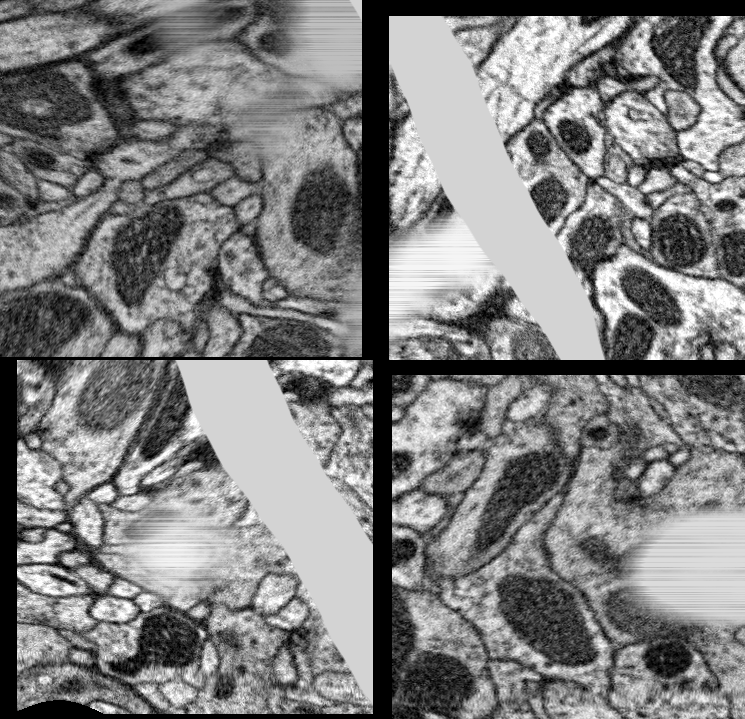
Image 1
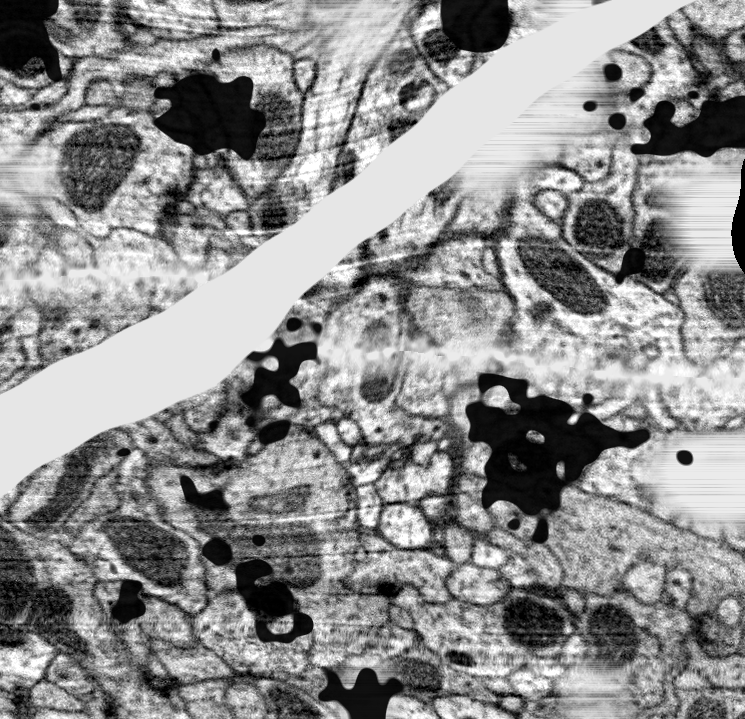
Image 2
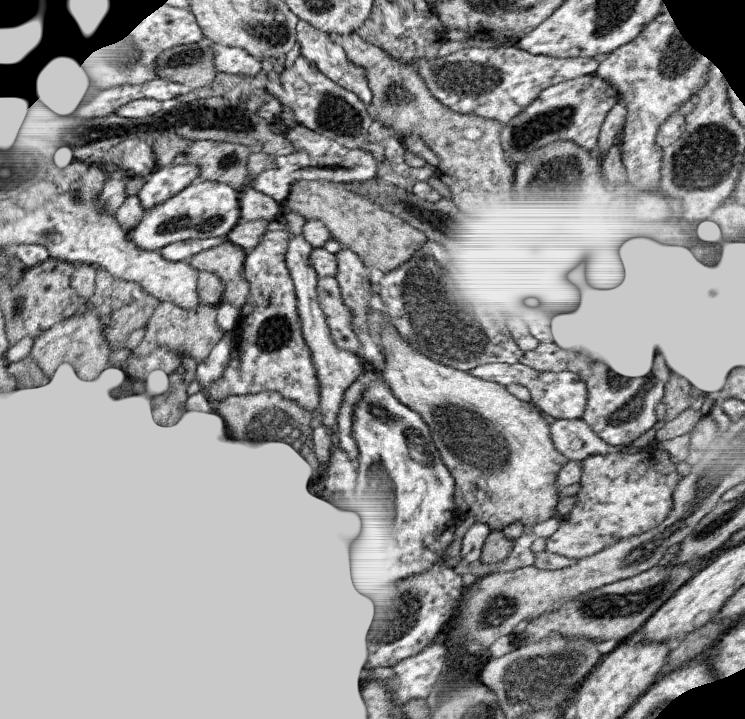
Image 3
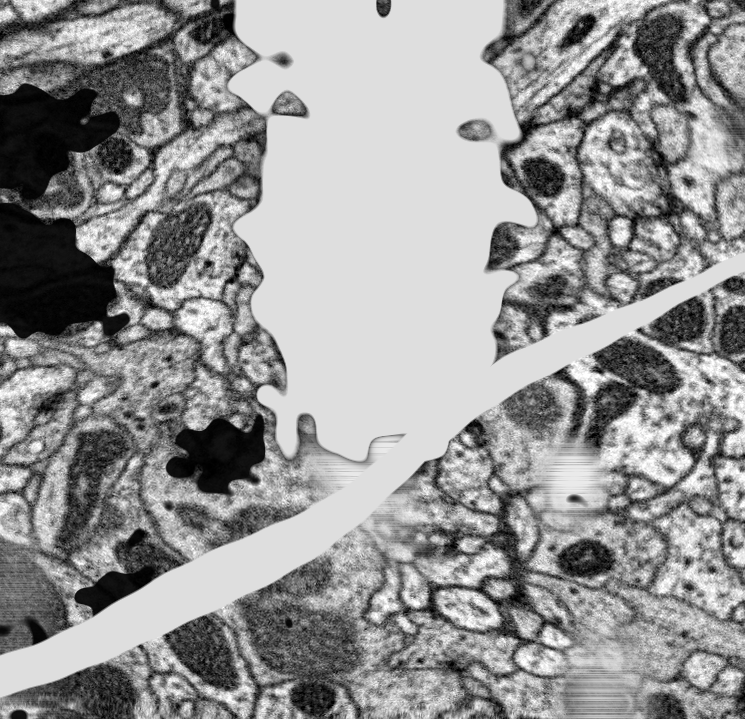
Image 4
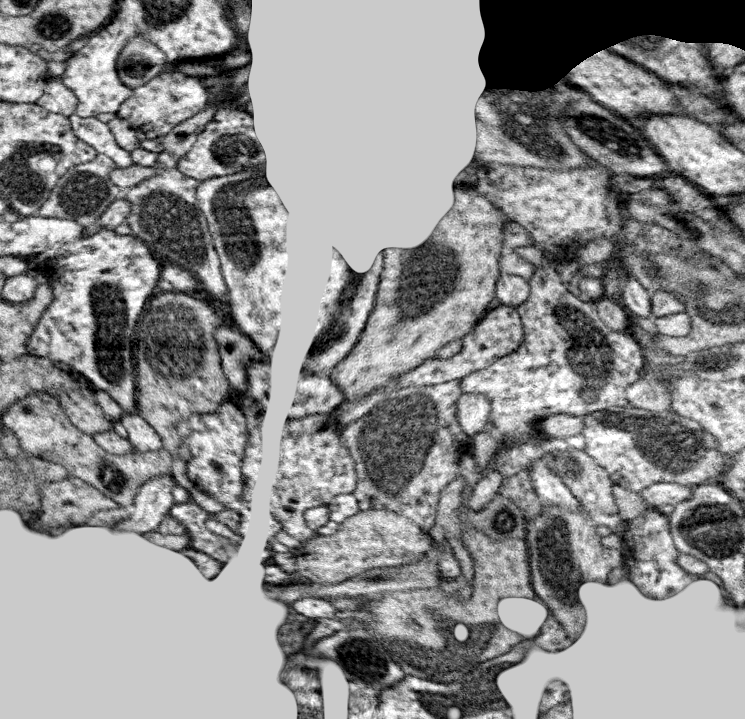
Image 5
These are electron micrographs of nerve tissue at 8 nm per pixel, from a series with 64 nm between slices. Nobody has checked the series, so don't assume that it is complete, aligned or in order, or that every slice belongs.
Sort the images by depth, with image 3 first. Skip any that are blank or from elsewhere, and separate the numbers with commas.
3, 5, 1, 4, 2

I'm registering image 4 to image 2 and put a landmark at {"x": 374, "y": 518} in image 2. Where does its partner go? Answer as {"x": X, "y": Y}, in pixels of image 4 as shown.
{"x": 423, "y": 595}

